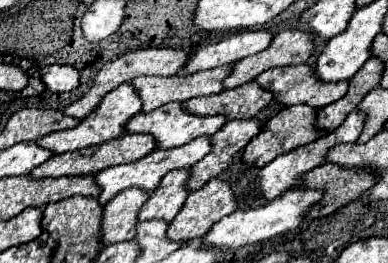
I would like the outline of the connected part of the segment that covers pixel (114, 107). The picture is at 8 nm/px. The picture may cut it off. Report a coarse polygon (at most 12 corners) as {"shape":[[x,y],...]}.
{"shape":[[122,84],[74,130],[36,140],[62,154],[108,142],[124,134],[124,124],[142,102]]}

